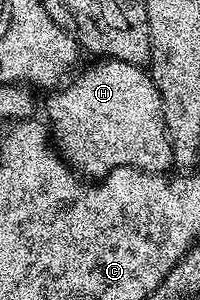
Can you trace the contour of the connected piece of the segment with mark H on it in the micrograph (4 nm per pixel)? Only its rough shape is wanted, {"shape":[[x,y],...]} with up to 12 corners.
{"shape":[[97,58],[50,91],[44,119],[85,178],[168,173],[148,71]]}

